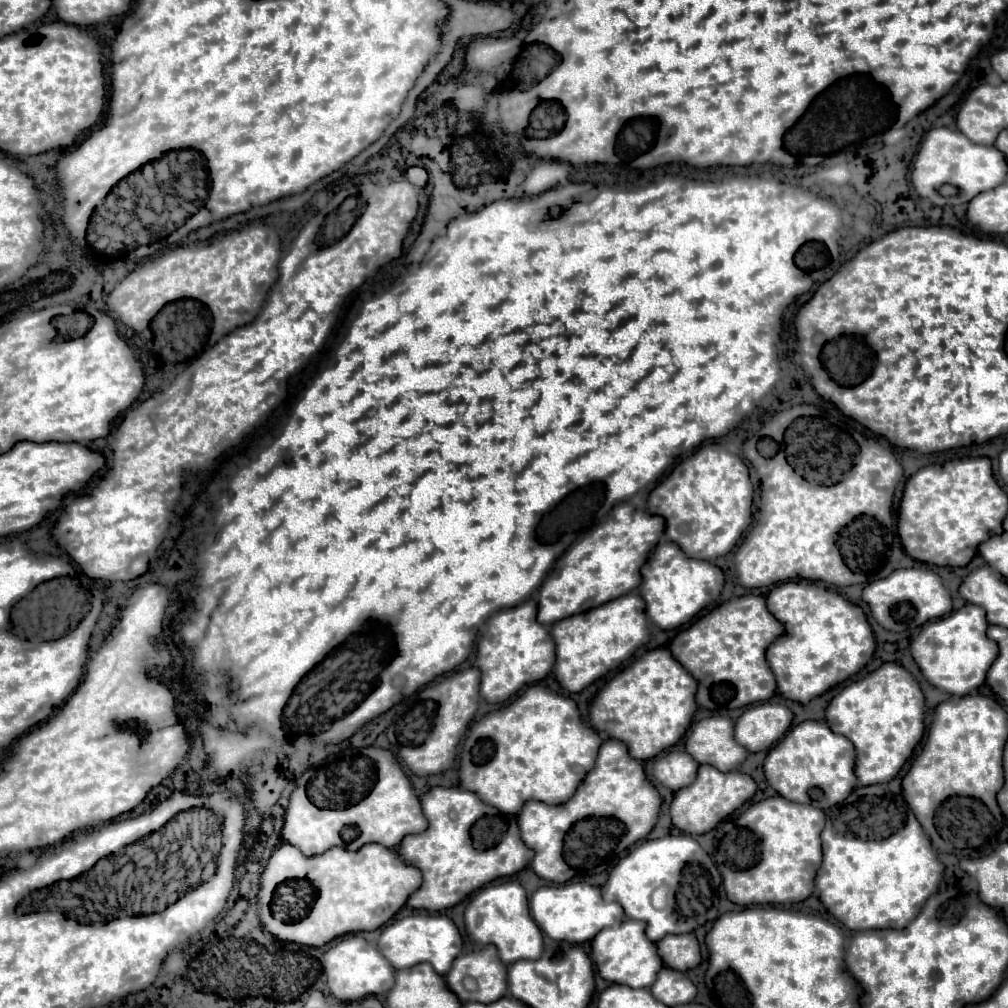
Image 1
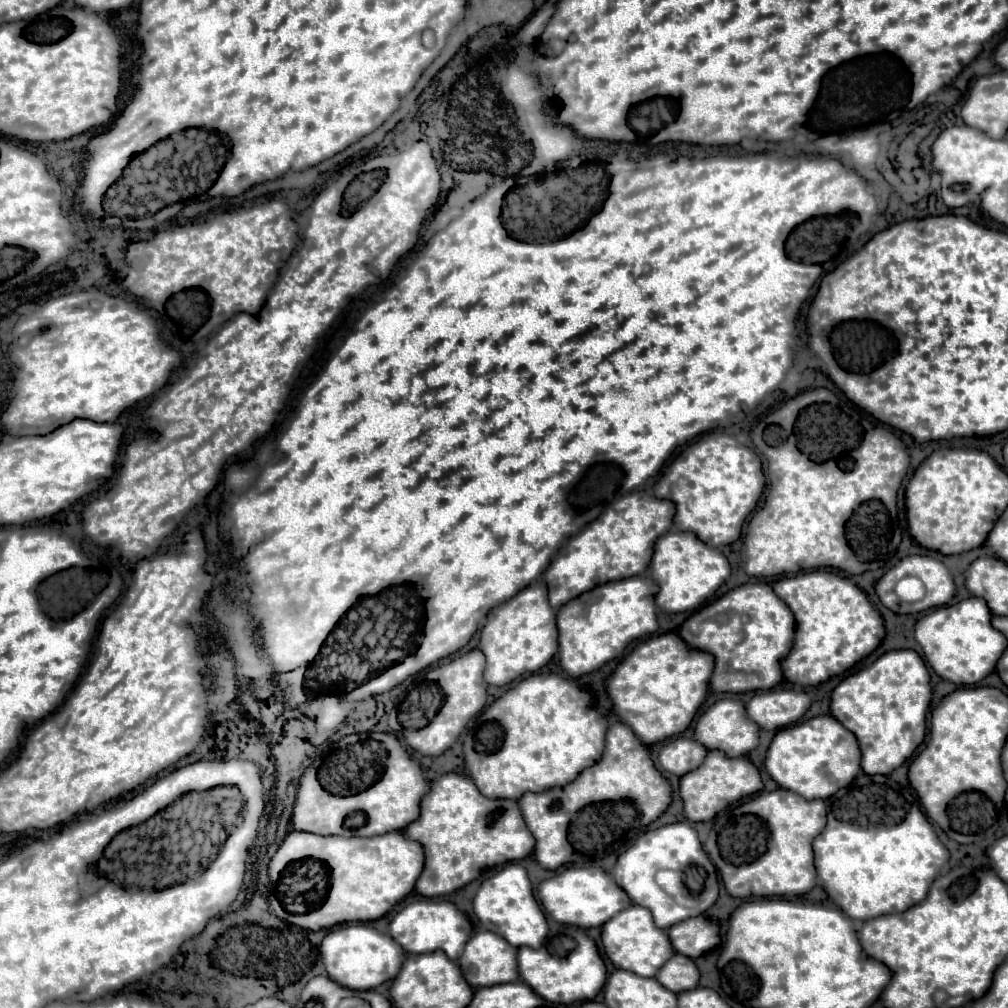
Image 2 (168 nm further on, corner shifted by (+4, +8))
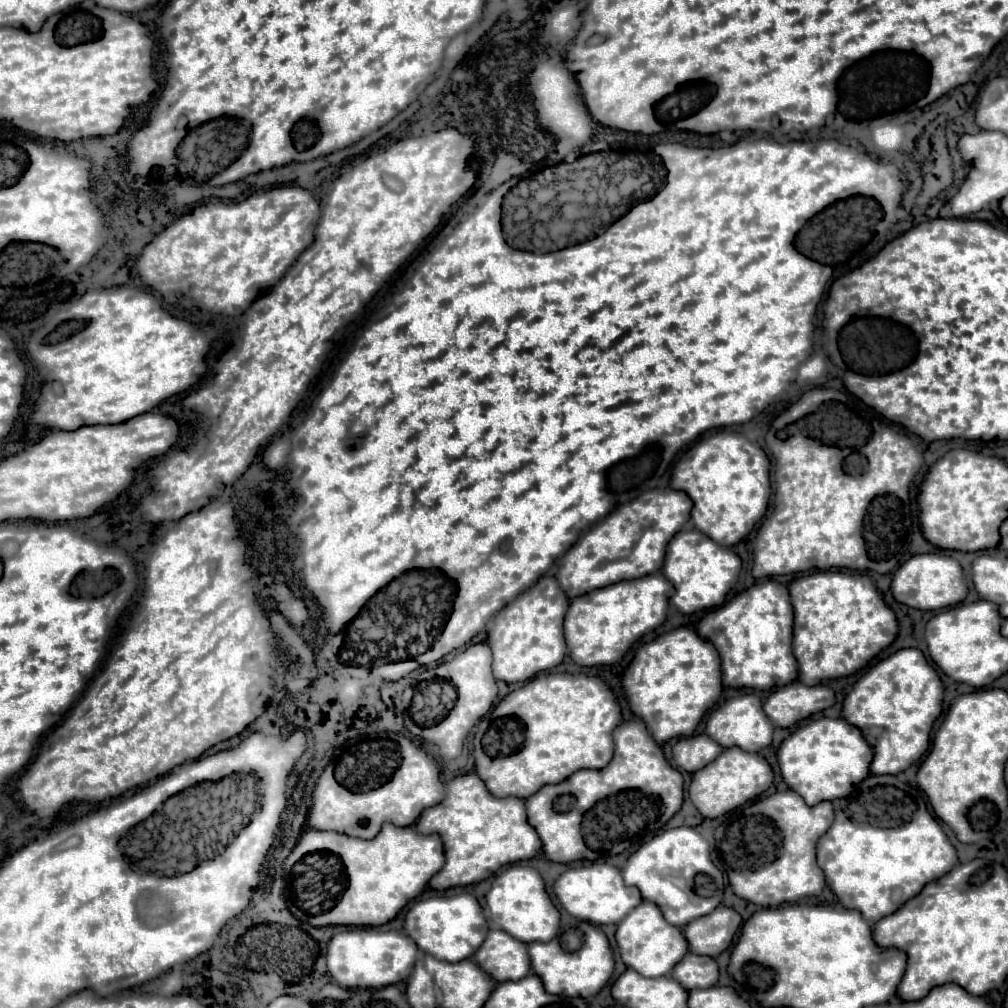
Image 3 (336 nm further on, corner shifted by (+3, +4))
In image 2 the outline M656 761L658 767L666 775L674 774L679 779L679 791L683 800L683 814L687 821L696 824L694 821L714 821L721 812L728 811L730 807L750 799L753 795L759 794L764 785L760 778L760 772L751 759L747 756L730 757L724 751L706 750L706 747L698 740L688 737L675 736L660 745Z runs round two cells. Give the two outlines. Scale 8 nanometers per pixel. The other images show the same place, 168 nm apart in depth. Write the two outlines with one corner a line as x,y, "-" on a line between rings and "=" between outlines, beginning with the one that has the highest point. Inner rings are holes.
675,736
660,745
656,761
666,775
674,774
680,778
702,764
708,750
698,740
=
708,750
702,764
679,779
679,795
684,804
684,816
692,824
696,824
694,821
712,823
721,812
728,811
730,807
744,799
759,794
764,787
760,775
758,768
746,755
733,758
726,756
724,751

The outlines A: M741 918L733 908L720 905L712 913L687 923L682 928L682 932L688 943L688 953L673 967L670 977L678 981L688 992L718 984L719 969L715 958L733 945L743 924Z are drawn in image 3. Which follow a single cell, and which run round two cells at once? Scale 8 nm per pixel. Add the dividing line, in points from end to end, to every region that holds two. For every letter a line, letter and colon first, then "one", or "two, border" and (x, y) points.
A: two, border (688, 952), (708, 955), (714, 959)

